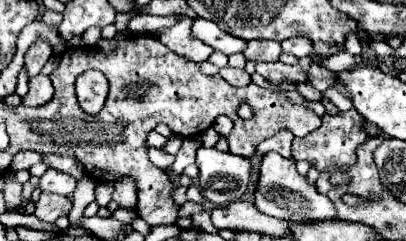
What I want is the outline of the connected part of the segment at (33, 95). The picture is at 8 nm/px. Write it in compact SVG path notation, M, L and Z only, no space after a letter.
M37 74L29 80L29 92L23 96L25 106L41 106L53 98L53 86L49 76Z

